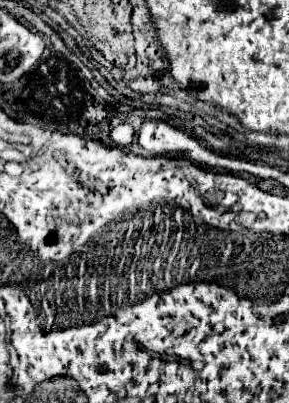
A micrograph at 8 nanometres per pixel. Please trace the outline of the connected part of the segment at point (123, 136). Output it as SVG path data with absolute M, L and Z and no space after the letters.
M119 124L109 134L109 138L115 146L129 146L133 142L133 136L135 136L135 130L131 124Z

